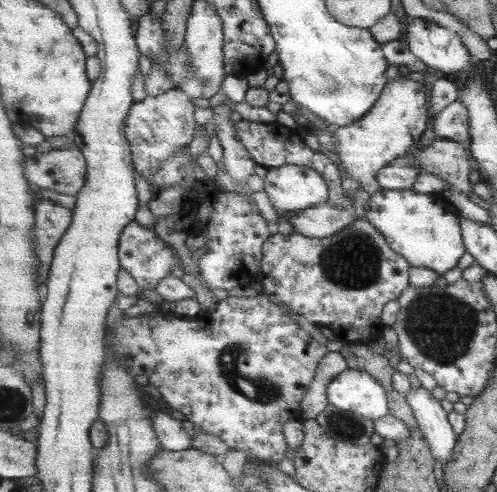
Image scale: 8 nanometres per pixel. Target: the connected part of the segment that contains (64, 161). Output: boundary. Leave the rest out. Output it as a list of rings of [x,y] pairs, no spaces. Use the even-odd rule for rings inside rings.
[[[76,143],[27,157],[25,161],[27,180],[39,188],[48,188],[77,198],[85,187],[88,162]]]

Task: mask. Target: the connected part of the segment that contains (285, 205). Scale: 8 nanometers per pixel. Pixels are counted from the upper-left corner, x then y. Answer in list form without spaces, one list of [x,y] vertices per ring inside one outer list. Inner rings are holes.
[[[303,165],[268,168],[265,191],[277,212],[297,212],[327,203],[330,186],[321,173]]]

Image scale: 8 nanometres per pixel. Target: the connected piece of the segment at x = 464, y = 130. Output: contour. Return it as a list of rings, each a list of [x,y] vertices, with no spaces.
[[[457,99],[434,117],[433,132],[439,138],[459,141],[469,149],[473,144],[472,128],[469,126],[469,108]]]

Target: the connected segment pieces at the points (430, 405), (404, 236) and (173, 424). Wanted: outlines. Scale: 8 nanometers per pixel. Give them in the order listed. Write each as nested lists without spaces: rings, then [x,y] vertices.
[[[421,386],[411,389],[406,394],[406,399],[412,406],[426,441],[430,444],[432,454],[443,466],[448,465],[450,458],[454,456],[458,434],[445,408],[431,390]]]
[[[381,189],[379,193],[364,198],[364,205],[366,219],[371,221],[371,224],[374,224],[375,228],[383,233],[383,236],[386,236],[391,248],[401,256],[405,256],[413,267],[430,268],[442,274],[459,266],[461,256],[468,252],[462,235],[461,220],[458,219],[457,213],[436,194],[419,194],[413,190]]]
[[[161,411],[154,416],[154,427],[165,450],[181,451],[192,448],[193,434],[183,428],[181,421]]]

